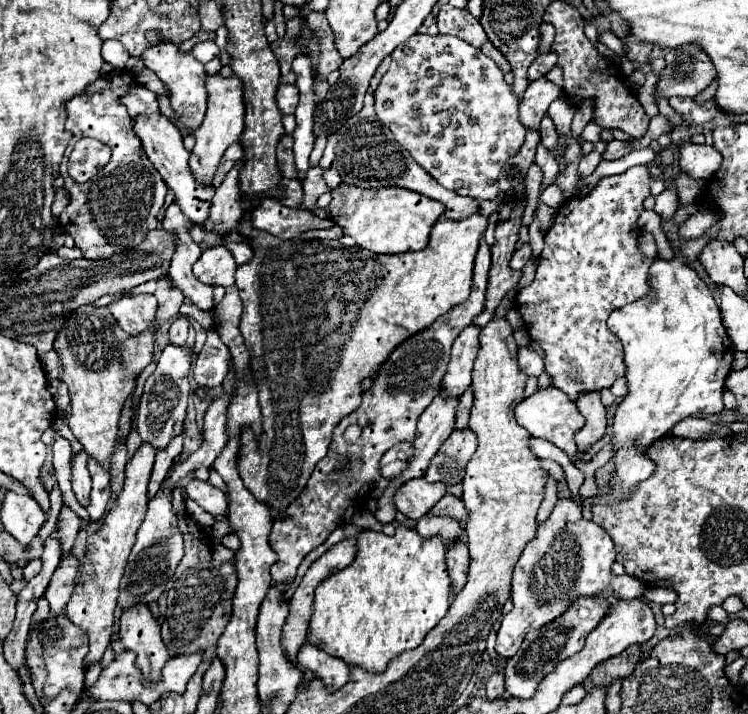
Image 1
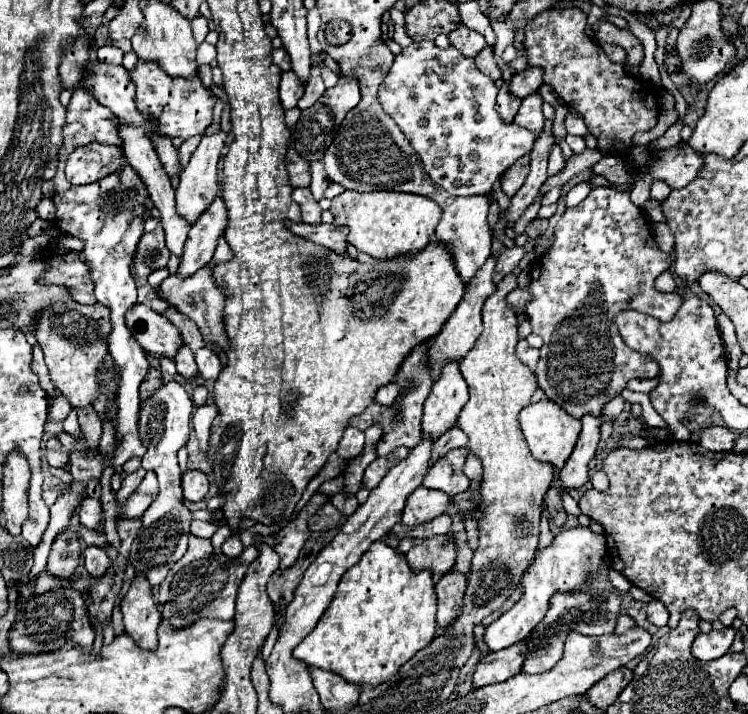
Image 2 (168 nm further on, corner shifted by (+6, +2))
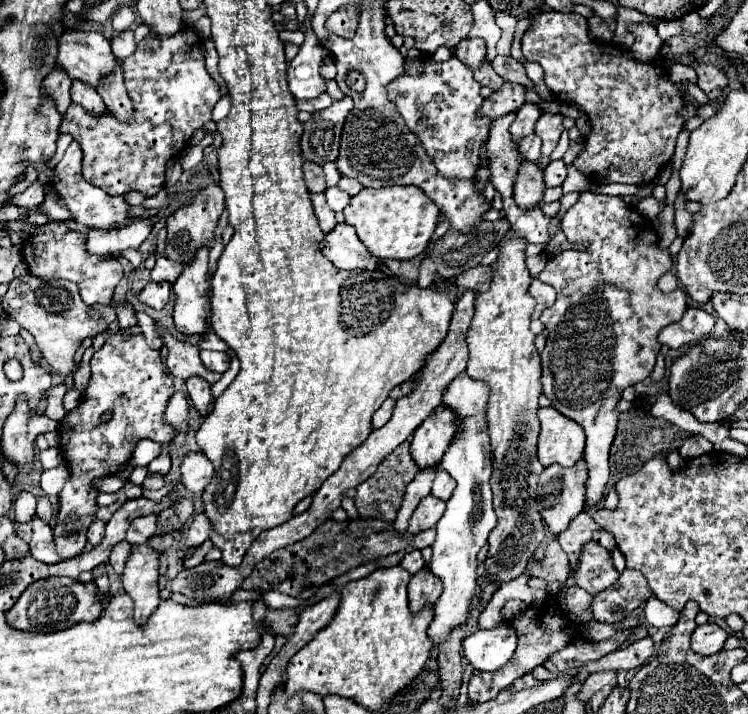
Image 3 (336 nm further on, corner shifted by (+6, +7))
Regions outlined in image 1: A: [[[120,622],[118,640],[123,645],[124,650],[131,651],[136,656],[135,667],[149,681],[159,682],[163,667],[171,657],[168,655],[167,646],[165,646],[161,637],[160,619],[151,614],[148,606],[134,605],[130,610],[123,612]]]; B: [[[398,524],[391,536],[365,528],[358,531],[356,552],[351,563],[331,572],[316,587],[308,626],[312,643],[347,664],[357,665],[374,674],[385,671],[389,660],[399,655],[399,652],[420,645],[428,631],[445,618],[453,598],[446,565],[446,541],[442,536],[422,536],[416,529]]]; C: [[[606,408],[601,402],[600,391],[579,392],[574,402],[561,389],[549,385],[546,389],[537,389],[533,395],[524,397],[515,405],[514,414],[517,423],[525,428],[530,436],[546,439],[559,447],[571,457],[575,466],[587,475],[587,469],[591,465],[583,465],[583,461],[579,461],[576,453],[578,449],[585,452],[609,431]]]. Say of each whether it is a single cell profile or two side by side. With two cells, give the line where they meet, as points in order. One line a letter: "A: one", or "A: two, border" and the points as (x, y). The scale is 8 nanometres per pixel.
A: one
B: one
C: two, border (576, 402), (576, 408), (585, 419), (573, 434), (573, 440), (578, 448)

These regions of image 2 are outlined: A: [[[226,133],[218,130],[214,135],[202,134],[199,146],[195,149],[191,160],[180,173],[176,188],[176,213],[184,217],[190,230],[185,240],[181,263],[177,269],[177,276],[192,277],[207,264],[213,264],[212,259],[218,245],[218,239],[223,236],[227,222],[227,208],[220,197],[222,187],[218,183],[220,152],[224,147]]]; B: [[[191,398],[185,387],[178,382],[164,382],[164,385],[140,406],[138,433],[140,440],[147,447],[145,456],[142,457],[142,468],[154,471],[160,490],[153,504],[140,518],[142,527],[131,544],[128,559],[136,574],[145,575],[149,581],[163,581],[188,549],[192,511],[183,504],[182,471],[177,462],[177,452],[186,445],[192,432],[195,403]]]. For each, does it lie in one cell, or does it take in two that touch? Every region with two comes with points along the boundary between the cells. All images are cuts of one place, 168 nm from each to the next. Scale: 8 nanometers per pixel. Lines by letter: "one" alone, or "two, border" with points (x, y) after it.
A: two, border (219, 196), (204, 211), (190, 226)
B: one

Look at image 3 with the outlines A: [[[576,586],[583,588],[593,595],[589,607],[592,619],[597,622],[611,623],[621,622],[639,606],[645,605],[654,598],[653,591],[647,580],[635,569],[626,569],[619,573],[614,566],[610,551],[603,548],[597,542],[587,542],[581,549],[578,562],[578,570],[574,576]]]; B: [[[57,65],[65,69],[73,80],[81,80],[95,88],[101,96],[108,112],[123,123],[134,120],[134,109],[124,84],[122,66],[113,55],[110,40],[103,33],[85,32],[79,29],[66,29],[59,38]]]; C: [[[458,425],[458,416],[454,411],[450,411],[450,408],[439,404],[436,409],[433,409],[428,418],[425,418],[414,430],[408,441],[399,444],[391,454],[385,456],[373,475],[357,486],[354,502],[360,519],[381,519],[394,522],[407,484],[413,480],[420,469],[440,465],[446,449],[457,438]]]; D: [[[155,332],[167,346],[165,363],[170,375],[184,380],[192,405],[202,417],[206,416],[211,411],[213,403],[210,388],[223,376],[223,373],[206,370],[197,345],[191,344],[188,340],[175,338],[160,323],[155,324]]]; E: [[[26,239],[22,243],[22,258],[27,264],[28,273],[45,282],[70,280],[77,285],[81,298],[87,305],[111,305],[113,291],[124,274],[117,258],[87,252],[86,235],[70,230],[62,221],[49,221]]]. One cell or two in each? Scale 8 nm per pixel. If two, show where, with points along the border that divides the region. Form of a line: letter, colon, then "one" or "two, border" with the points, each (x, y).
A: two, border (620, 573), (611, 585), (593, 595)
B: two, border (119, 64), (96, 86), (96, 89)
C: two, border (408, 441), (410, 455), (419, 469)
D: two, border (184, 381), (191, 375), (198, 375), (211, 385)
E: one

